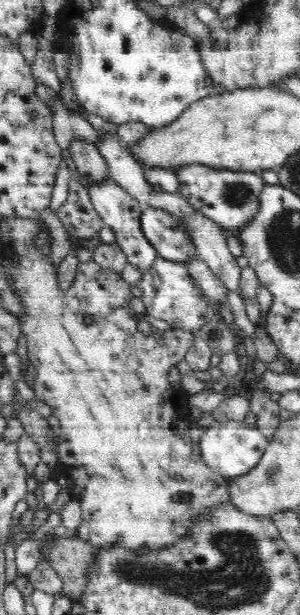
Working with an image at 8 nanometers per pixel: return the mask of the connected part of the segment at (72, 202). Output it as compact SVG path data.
M76 176L70 179L67 198L56 214L69 235L78 238L90 239L106 226L92 205L88 188Z

